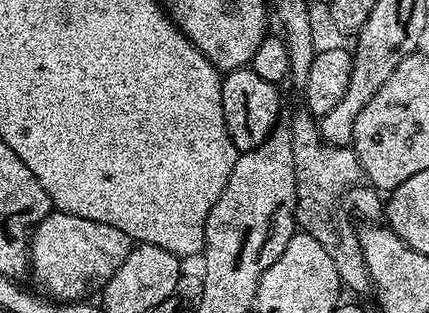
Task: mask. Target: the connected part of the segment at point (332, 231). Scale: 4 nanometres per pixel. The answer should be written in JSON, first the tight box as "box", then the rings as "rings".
{"box":[292,111,382,293],"rings":[[[307,111],[293,112],[292,118],[292,146],[294,147],[294,171],[296,172],[296,224],[303,232],[309,233],[326,250],[326,255],[334,259],[334,267],[340,276],[341,286],[352,293],[369,292],[372,280],[368,274],[366,263],[362,259],[360,250],[360,234],[357,226],[352,226],[352,213],[361,213],[364,219],[372,219],[376,212],[381,212],[382,201],[379,201],[377,190],[361,183],[362,174],[356,153],[350,147],[331,145],[325,141],[320,133],[317,118]]]}

